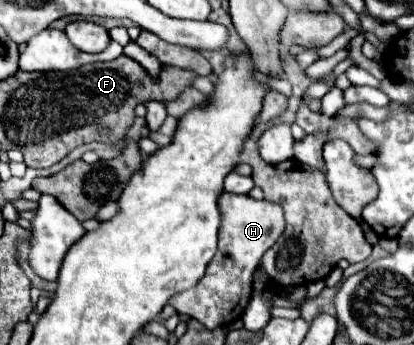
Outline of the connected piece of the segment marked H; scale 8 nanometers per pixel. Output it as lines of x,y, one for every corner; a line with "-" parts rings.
221,193
219,195
219,213
221,213
221,227
219,227
219,245
217,253
207,265
205,275
199,283
183,293
177,293
169,299
179,313
189,315
201,321
205,327
215,329
219,325
231,325
241,319
247,301
251,299
251,285
253,273
261,263
261,257
267,249
271,249
285,229
285,217
281,205
275,205
267,199
253,199
249,195
235,195
235,193

